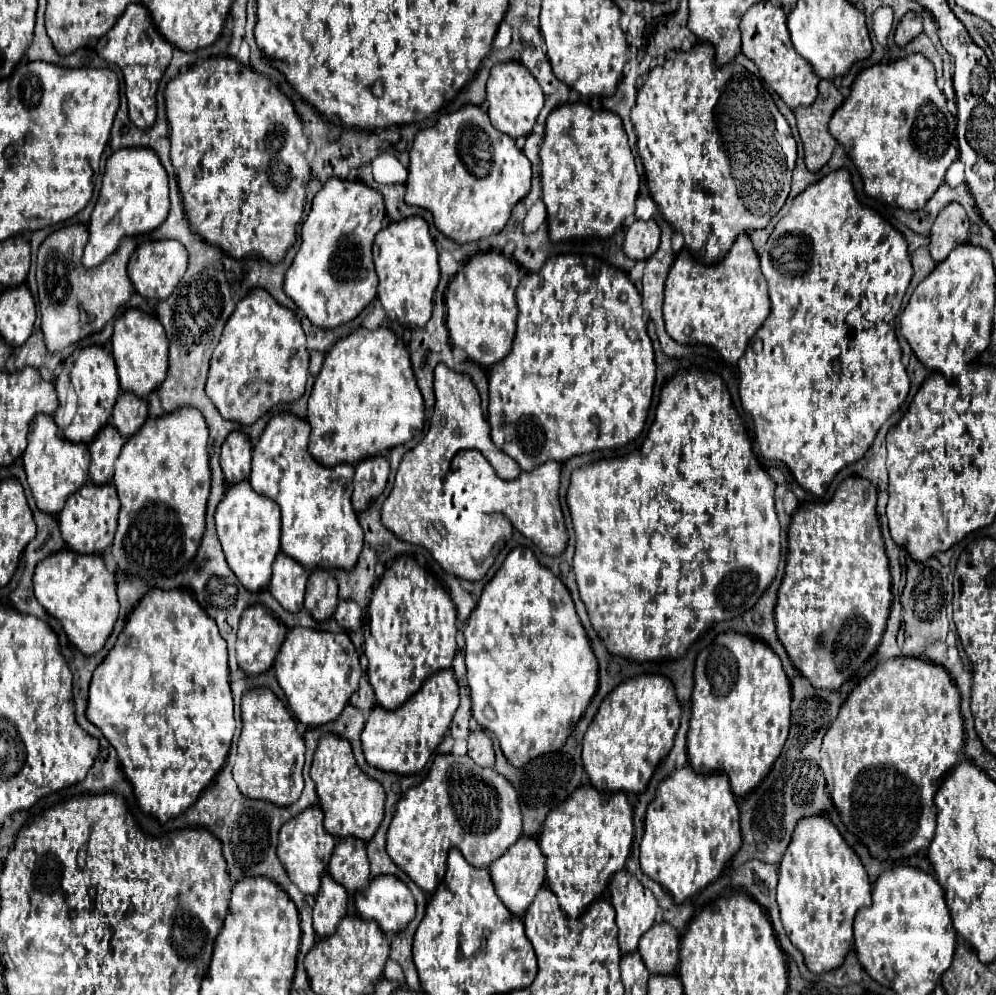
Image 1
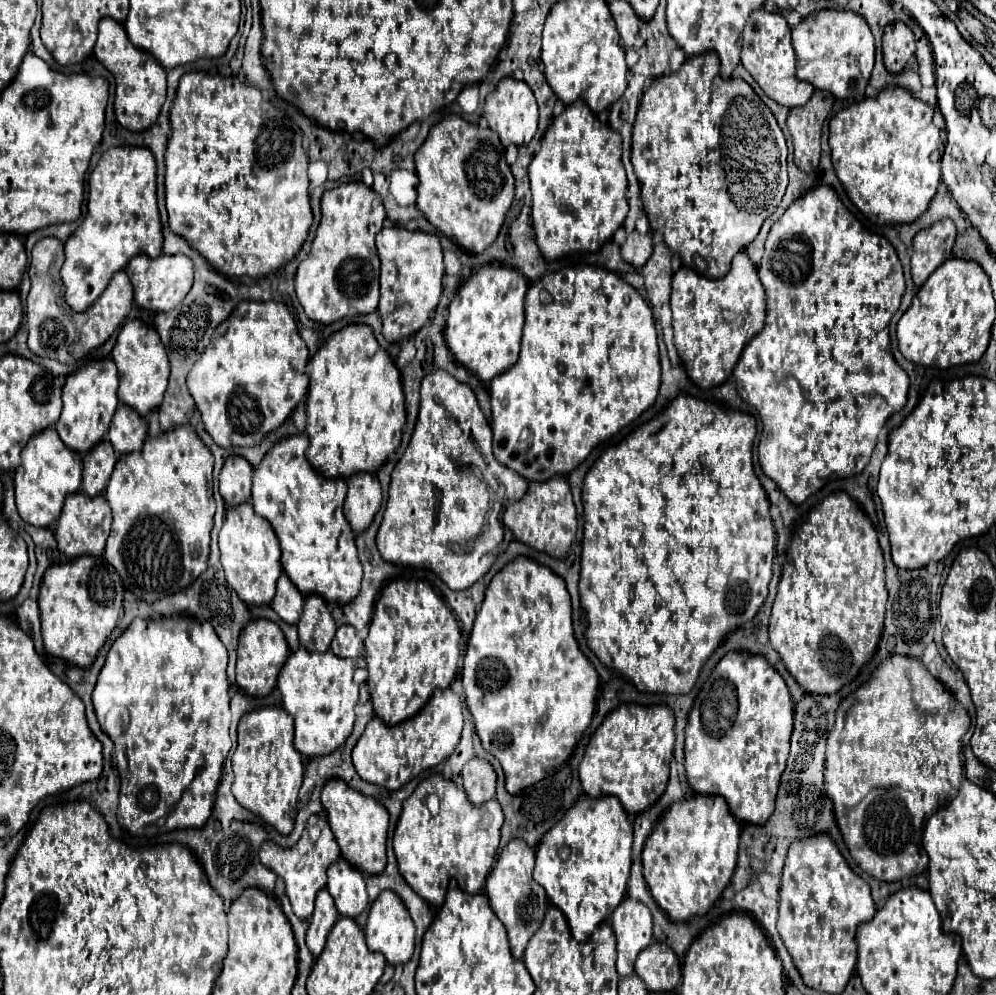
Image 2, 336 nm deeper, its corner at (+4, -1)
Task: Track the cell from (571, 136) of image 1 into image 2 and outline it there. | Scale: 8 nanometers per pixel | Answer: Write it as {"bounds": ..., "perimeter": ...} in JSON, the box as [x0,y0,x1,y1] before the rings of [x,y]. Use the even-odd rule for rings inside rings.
{"bounds":[528,100,628,260],"perimeter":[[[576,100],[552,120],[546,136],[542,138],[540,152],[534,154],[534,160],[528,168],[532,190],[532,226],[536,232],[536,244],[546,260],[556,260],[568,252],[596,252],[624,224],[628,214],[628,178],[620,156],[620,134],[602,124],[586,106],[586,102]]]}

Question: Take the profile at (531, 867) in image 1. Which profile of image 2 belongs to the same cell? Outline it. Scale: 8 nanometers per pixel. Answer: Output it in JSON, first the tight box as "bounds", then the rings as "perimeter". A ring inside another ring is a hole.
{"bounds":[486,840,548,958],"perimeter":[[[510,840],[506,848],[500,852],[494,870],[486,880],[486,894],[490,898],[490,906],[506,928],[514,958],[522,958],[522,952],[530,936],[540,928],[544,912],[548,908],[548,898],[544,888],[532,880],[534,862],[536,862],[536,854],[524,840]]]}

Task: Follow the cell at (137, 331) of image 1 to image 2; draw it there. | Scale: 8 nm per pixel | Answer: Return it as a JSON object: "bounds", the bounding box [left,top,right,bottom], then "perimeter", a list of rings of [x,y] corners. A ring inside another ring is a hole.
{"bounds":[112,320,170,416],"perimeter":[[[128,320],[118,332],[112,358],[116,362],[118,378],[120,378],[120,386],[118,386],[120,402],[134,408],[140,416],[146,416],[152,408],[158,408],[164,398],[170,376],[168,356],[160,342],[158,332],[140,320]]]}

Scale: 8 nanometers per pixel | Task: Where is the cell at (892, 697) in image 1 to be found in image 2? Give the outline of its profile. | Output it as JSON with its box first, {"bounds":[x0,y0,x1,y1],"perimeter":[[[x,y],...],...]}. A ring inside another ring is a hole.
{"bounds":[824,654,970,882],"perimeter":[[[890,654],[872,672],[868,682],[842,701],[827,739],[824,786],[834,802],[834,816],[842,838],[864,872],[882,882],[896,882],[928,868],[928,856],[922,848],[922,832],[926,820],[940,808],[940,804],[958,794],[964,776],[962,736],[968,728],[970,716],[966,708],[962,708],[944,684],[940,684],[940,680],[912,656]]]}

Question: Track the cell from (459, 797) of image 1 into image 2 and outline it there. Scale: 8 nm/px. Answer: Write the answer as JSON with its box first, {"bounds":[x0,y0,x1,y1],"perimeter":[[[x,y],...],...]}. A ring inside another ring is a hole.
{"bounds":[394,774,504,906],"perimeter":[[[432,774],[422,780],[402,804],[402,814],[394,832],[398,870],[406,876],[410,888],[434,906],[444,902],[450,878],[458,880],[458,886],[468,894],[480,892],[496,858],[502,824],[504,812],[496,800],[478,806],[470,804],[460,784],[446,780],[442,774]]]}

